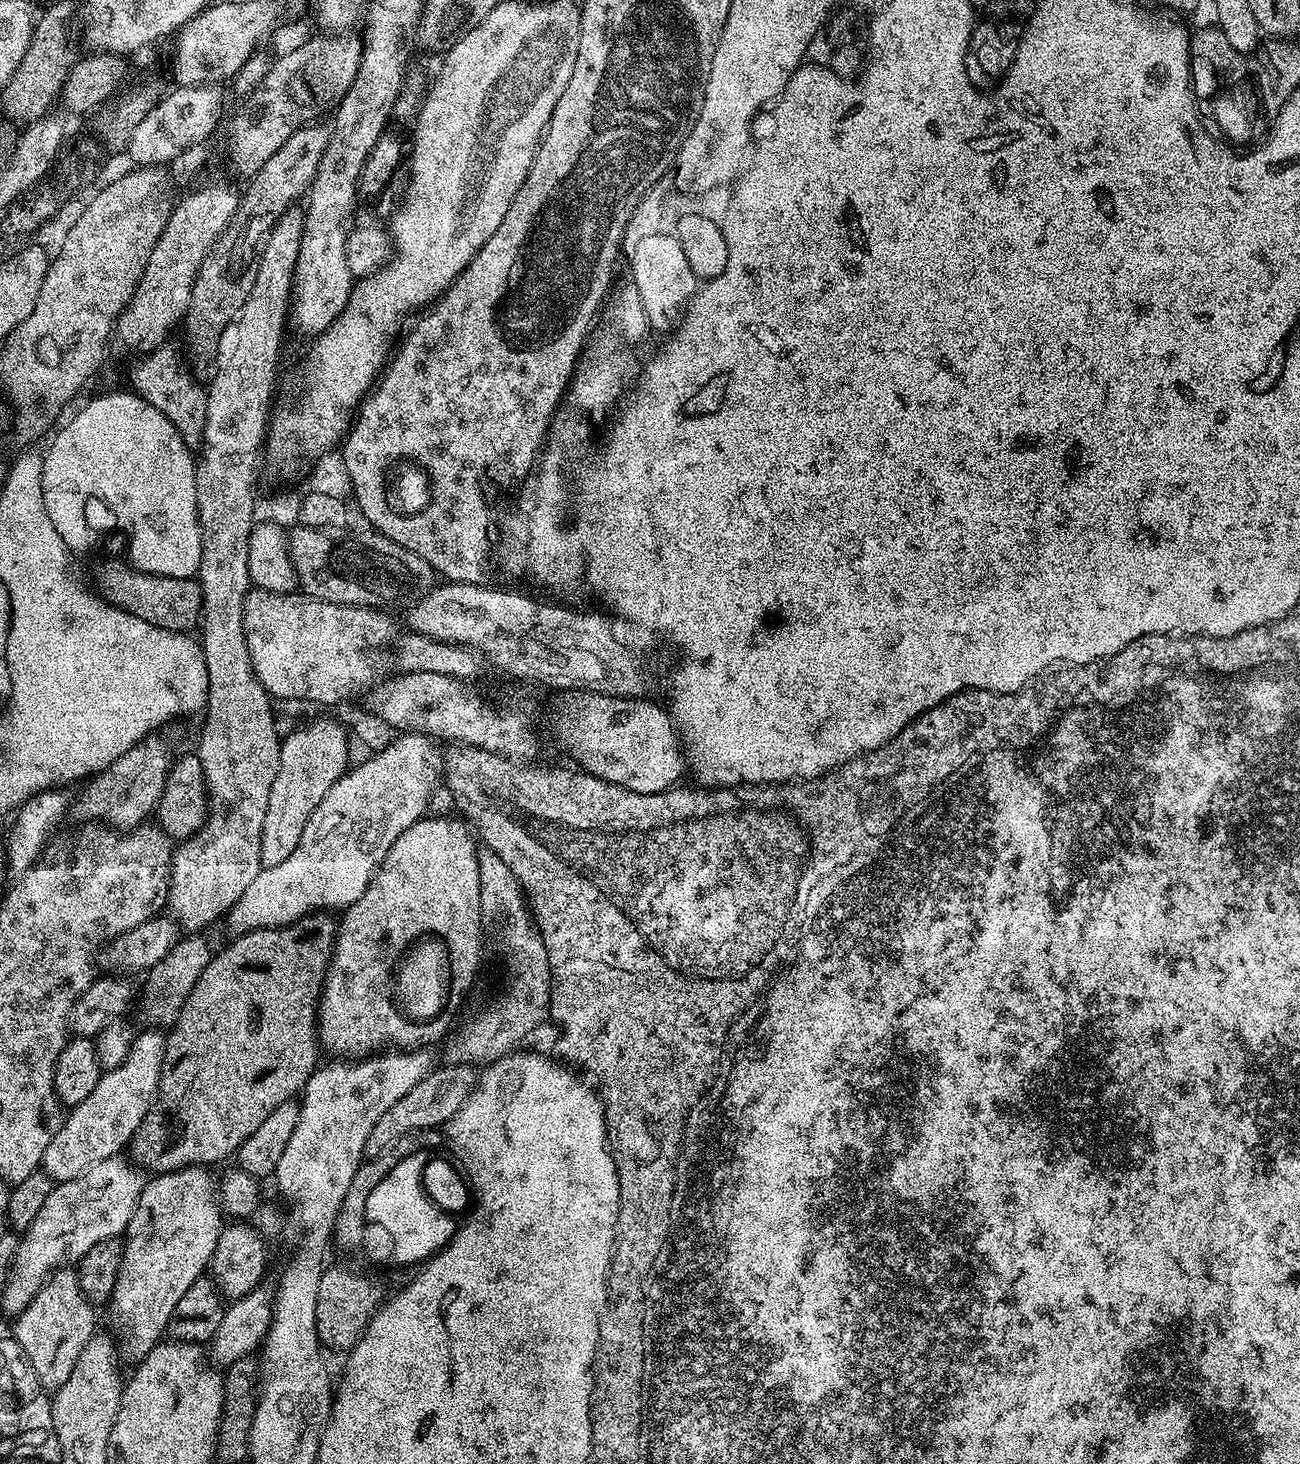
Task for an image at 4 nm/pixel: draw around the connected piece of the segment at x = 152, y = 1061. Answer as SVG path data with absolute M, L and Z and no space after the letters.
M163 1031L161 1033L144 1032L141 1036L139 1033L135 1037L126 1062L120 1068L104 1072L98 1086L94 1086L93 1092L81 1104L75 1105L67 1113L64 1124L58 1130L58 1134L54 1134L50 1146L46 1146L46 1154L44 1155L42 1172L45 1172L52 1179L52 1182L78 1178L78 1174L90 1170L90 1166L94 1166L111 1156L121 1155L131 1145L132 1135L139 1130L140 1123L148 1117L148 1113L153 1111L154 1101L157 1099L165 1043L166 1036Z

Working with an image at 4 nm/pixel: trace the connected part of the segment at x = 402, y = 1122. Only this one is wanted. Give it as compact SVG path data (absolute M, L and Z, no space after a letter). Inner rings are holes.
M472 1066L443 1067L437 1067L429 1072L425 1080L414 1086L410 1094L406 1094L406 1098L398 1098L398 1102L394 1102L394 1106L390 1106L390 1110L386 1110L382 1118L378 1118L378 1126L374 1126L370 1138L367 1139L365 1148L367 1157L378 1155L394 1142L398 1142L398 1138L411 1132L418 1132L421 1128L439 1129L447 1125L448 1121L454 1118L454 1114L458 1114L462 1101L477 1083L478 1072Z

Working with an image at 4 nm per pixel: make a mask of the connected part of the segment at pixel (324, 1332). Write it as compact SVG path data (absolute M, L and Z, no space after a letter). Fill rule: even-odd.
M325 1267L318 1282L318 1306L316 1307L316 1329L321 1345L332 1348L351 1348L360 1341L368 1323L376 1315L382 1303L380 1284L371 1280L356 1268Z

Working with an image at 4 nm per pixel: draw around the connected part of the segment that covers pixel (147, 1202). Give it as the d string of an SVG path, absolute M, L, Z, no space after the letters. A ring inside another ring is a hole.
M197 1166L153 1175L145 1183L128 1230L122 1237L122 1266L118 1270L118 1282L114 1282L110 1309L112 1320L121 1332L121 1336L118 1336L119 1351L125 1357L128 1355L132 1362L139 1362L155 1344L161 1343L163 1336L160 1335L167 1330L172 1316L177 1315L176 1307L178 1302L182 1302L182 1294L186 1294L186 1290L190 1290L190 1286L194 1286L194 1282L201 1280L209 1271L220 1237L222 1208L217 1177L212 1177L208 1172L211 1171L207 1167Z

